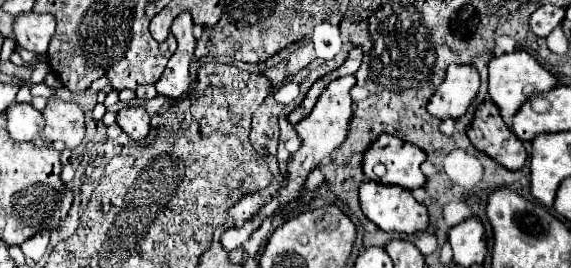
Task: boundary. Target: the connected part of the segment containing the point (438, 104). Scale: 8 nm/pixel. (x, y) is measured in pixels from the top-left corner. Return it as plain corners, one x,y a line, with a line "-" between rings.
450,65
444,81
428,103
428,113
438,119
466,115
480,89
480,73
474,65

